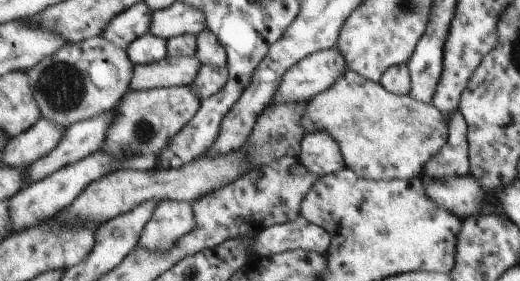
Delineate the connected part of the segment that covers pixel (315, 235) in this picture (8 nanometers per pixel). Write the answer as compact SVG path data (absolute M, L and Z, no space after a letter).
M303 216L296 221L266 228L255 238L256 258L272 257L277 253L299 249L327 255L332 245L332 234Z

